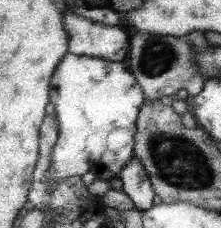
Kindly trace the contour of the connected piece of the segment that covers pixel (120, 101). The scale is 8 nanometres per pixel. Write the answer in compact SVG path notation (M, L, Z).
M68 53L60 63L52 79L52 102L60 120L60 138L54 150L54 166L50 174L50 183L56 185L62 177L83 177L92 169L98 170L100 179L111 180L114 176L122 179L122 170L134 158L136 152L136 135L143 106L147 104L146 92L140 86L136 74L128 62L113 61L100 57L91 57Z

